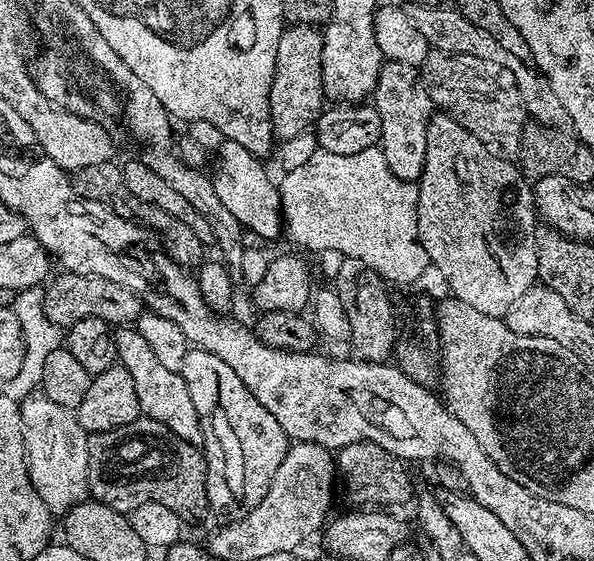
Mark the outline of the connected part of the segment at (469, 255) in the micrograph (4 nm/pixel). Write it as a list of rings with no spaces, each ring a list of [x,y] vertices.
[[[443,112],[433,113],[426,128],[426,164],[416,186],[416,227],[429,263],[448,285],[447,293],[478,308],[478,312],[486,312],[486,316],[503,318],[518,296],[537,285],[538,215],[529,179],[515,161],[494,156],[478,136],[466,132],[462,124]]]

